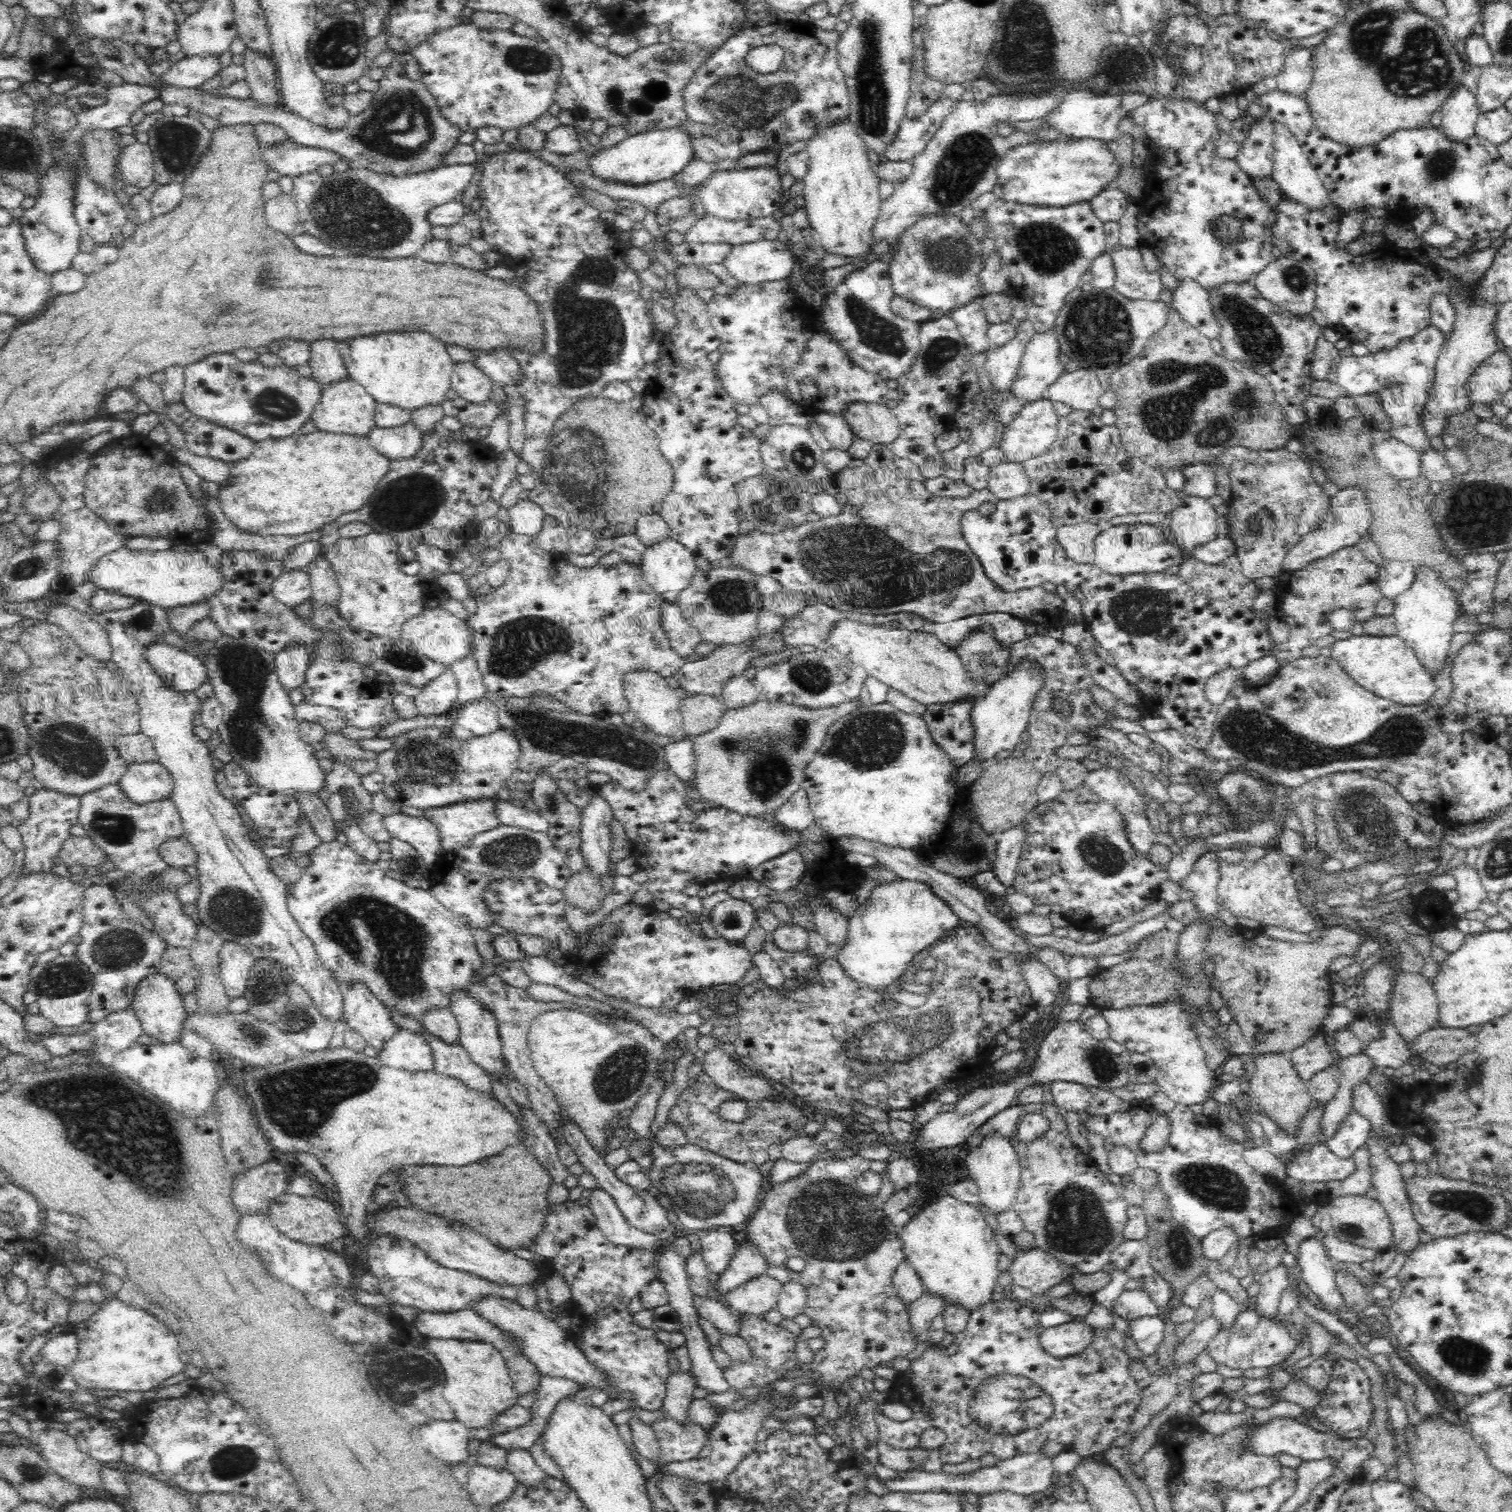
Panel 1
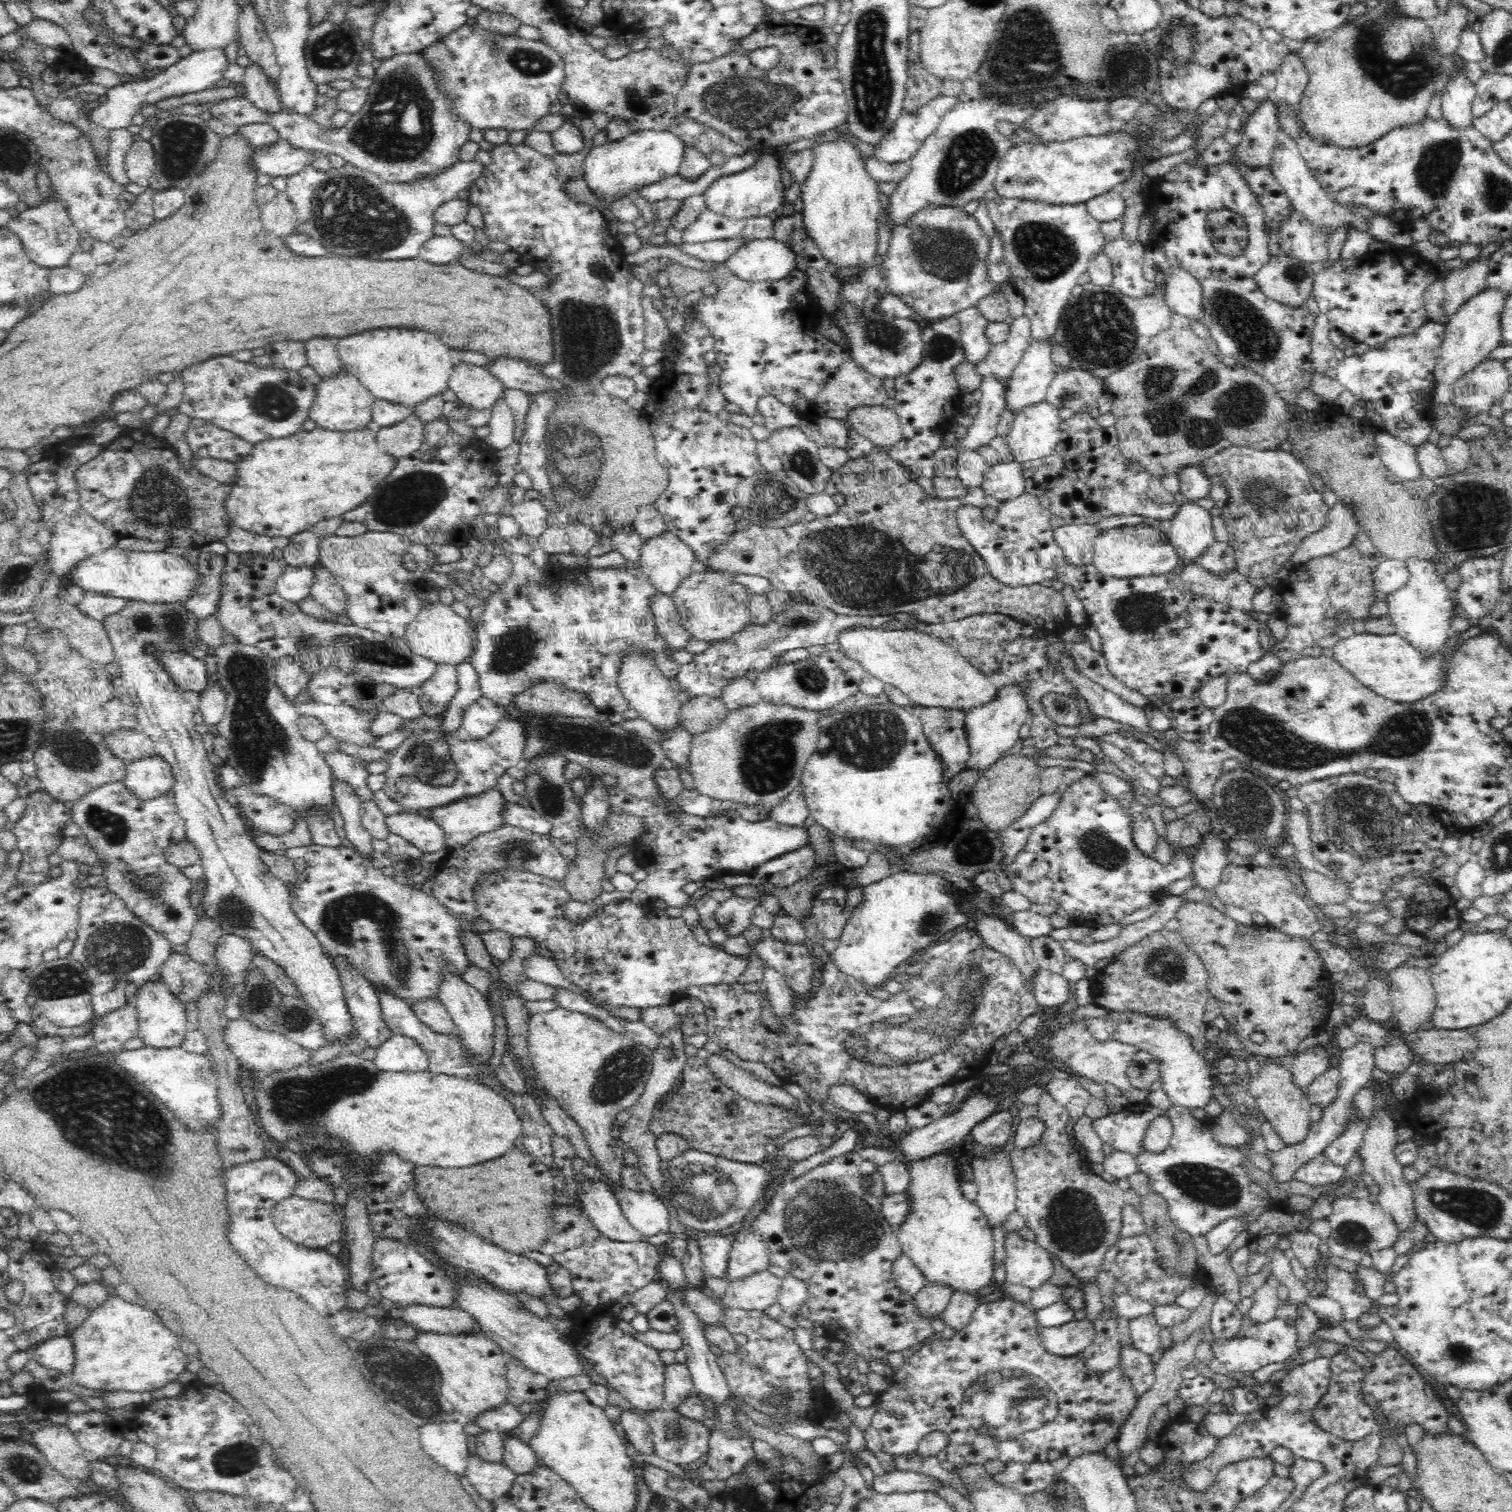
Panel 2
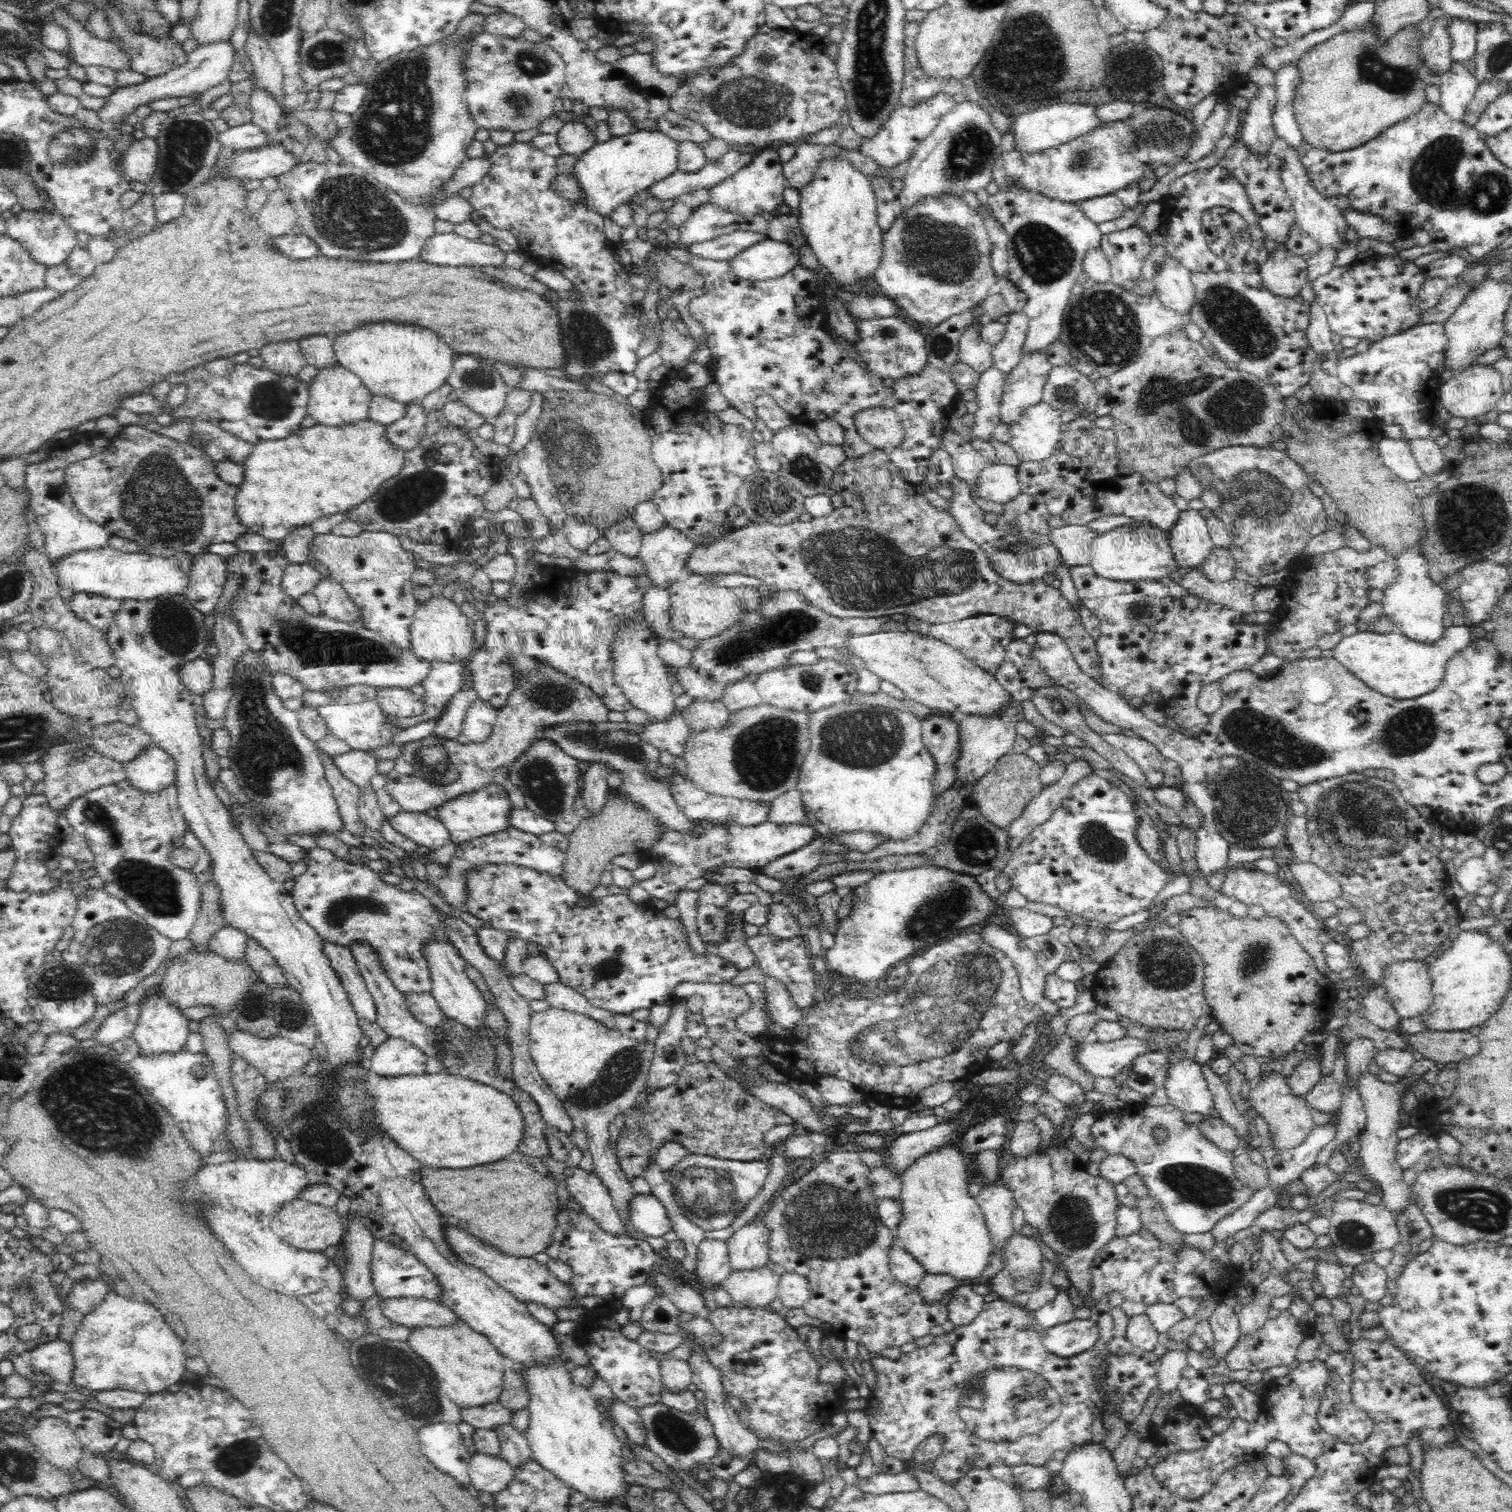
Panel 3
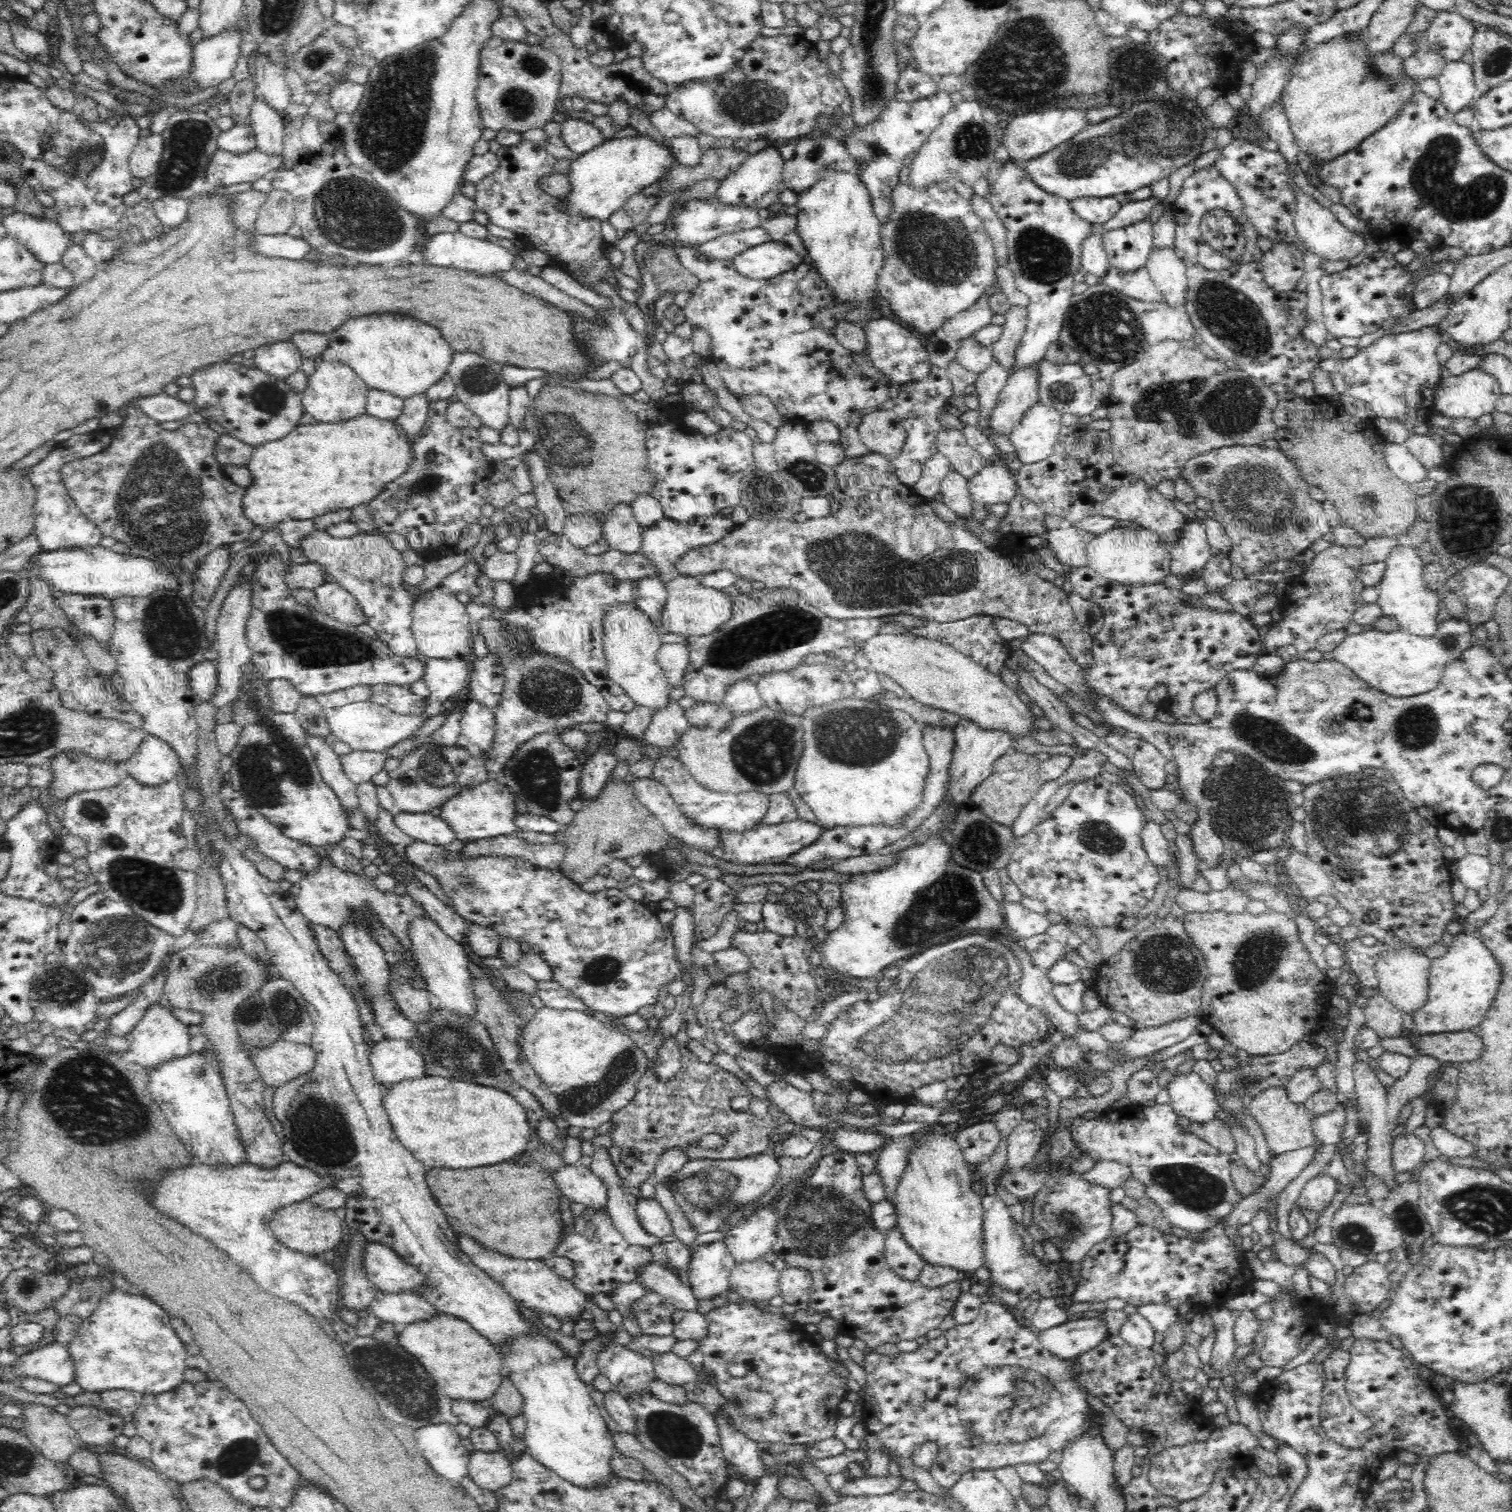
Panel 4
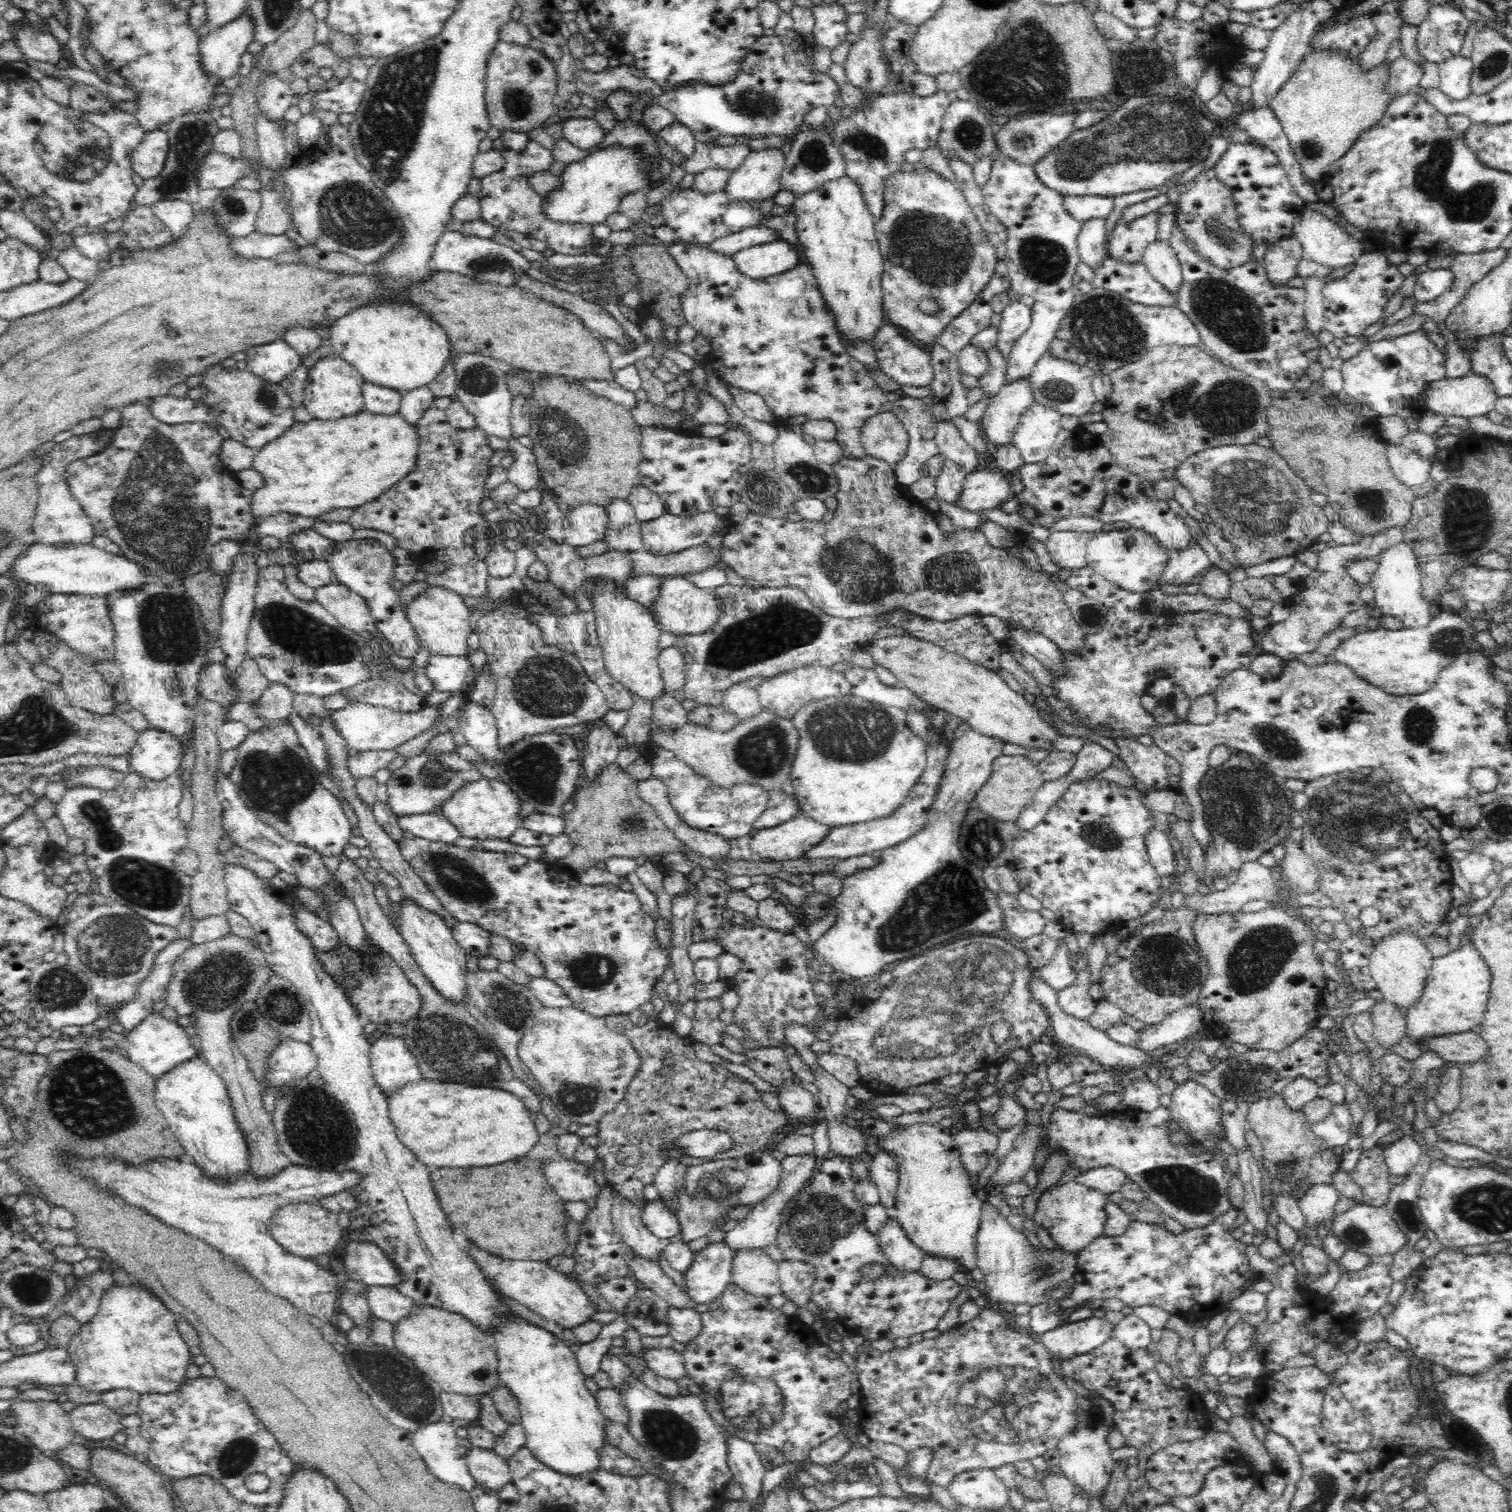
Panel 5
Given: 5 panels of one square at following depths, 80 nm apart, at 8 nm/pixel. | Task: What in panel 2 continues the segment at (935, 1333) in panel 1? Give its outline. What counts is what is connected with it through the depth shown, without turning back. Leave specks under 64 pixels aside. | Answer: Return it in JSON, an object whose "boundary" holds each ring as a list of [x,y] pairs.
{"boundary":[[[926,1282],[924,1288],[921,1288],[920,1292],[912,1297],[915,1298],[915,1301],[912,1302],[917,1307],[918,1315],[926,1319],[934,1319],[948,1306],[952,1293],[952,1288],[945,1284]]]}

